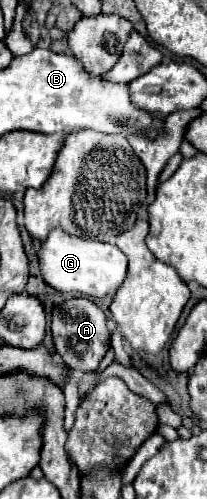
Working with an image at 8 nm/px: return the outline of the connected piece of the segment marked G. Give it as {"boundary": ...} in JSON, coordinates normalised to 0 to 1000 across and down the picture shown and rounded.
{"boundary":[[[246,461],[179,497],[208,561],[295,589],[382,589],[420,597],[546,593],[614,553],[614,513],[546,489],[478,481],[401,481],[304,461]]]}

